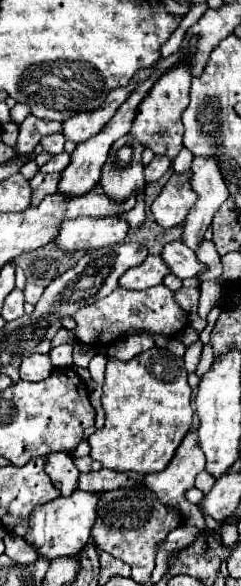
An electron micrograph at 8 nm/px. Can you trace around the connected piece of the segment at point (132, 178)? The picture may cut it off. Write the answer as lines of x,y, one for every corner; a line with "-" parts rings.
129,134
123,136
123,138
119,138
111,146
109,158
107,158
105,166
101,168
101,178
97,182
97,186
103,190
103,194
109,196
109,198
115,198
119,204
125,202
125,200
129,200
131,194
135,194
137,204
133,206
133,210
127,210
127,212
119,214
119,218
123,218
125,222
129,222
131,228
141,228
143,222
145,222
145,180
143,180
141,152
143,152
143,146
135,138
131,138

